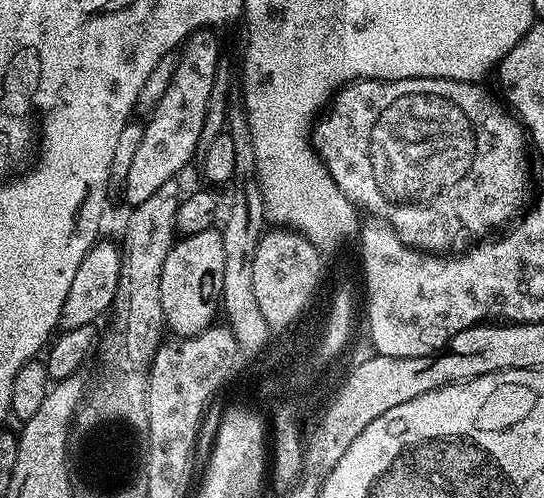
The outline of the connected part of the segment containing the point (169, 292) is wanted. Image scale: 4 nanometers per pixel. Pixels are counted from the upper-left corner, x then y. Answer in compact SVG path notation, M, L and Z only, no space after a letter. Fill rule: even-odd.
M210 227L176 239L161 270L161 310L166 327L170 331L172 328L179 338L195 336L210 328L221 308L222 286L223 242L220 233Z

